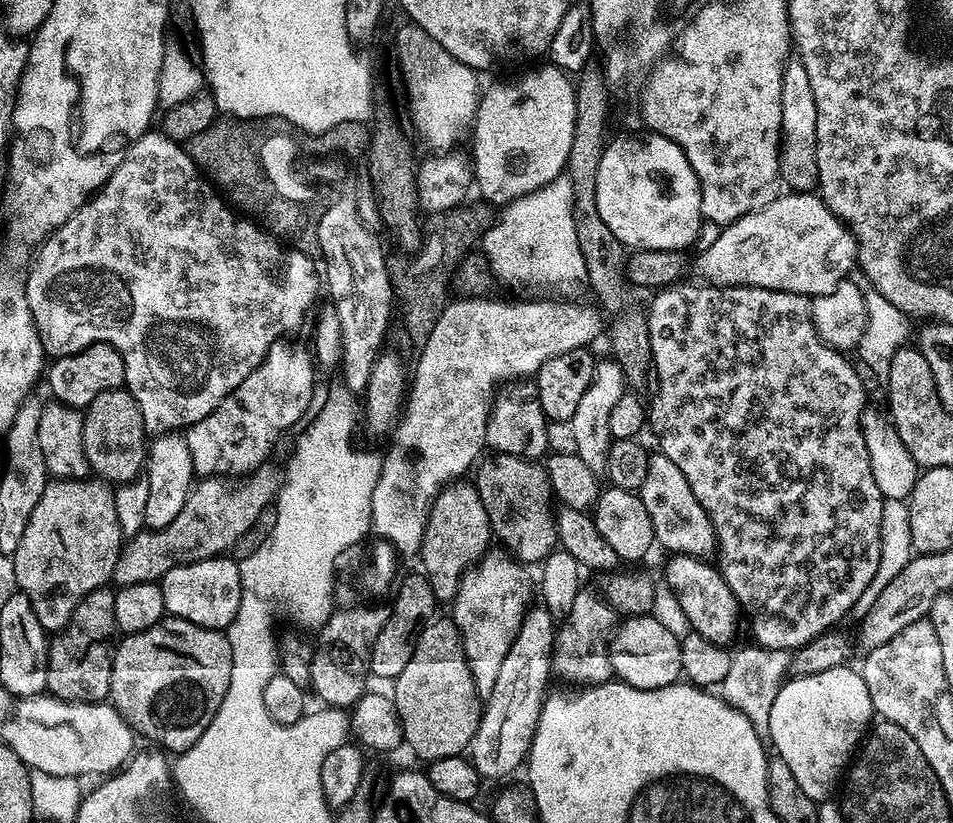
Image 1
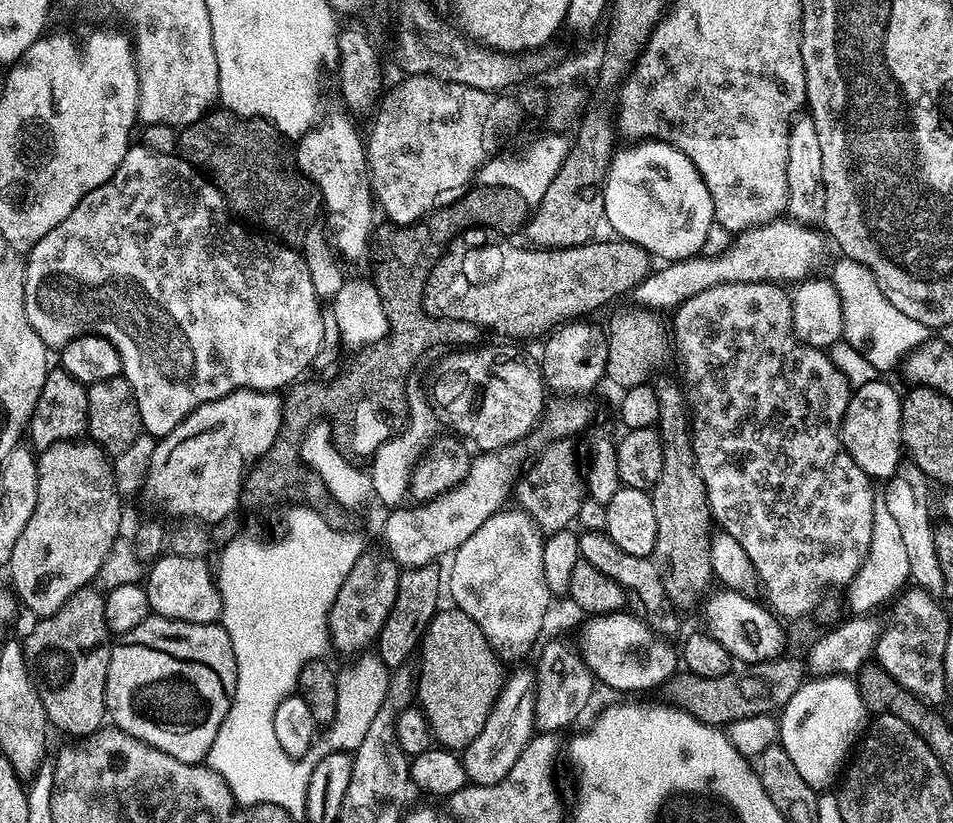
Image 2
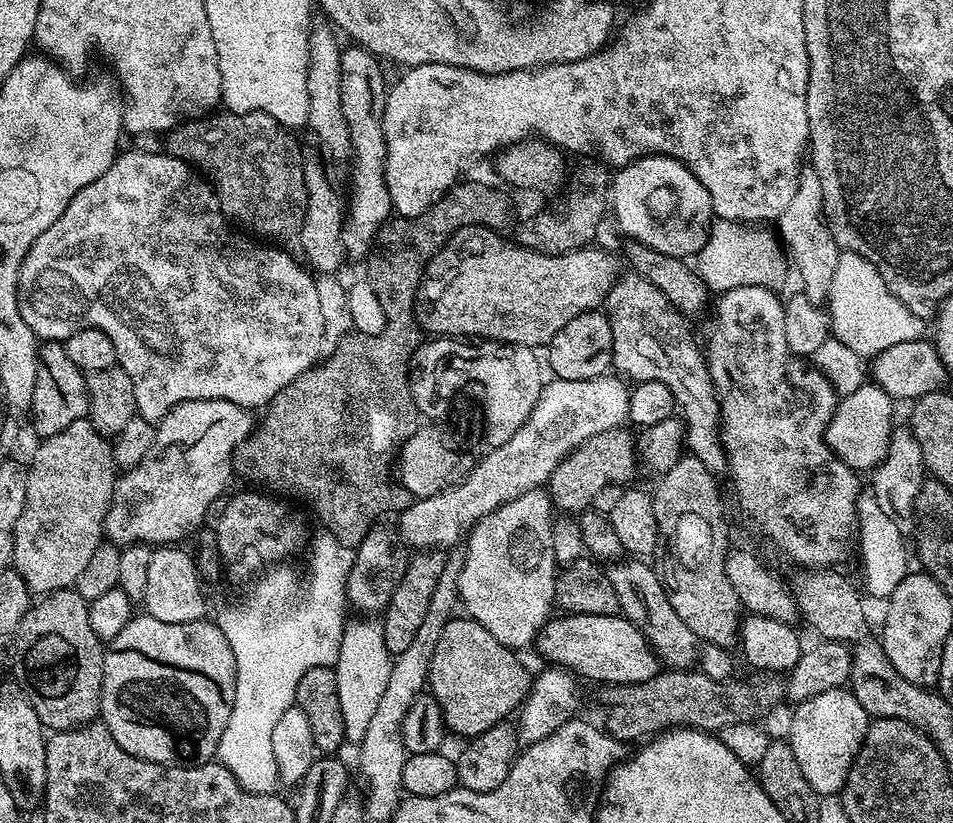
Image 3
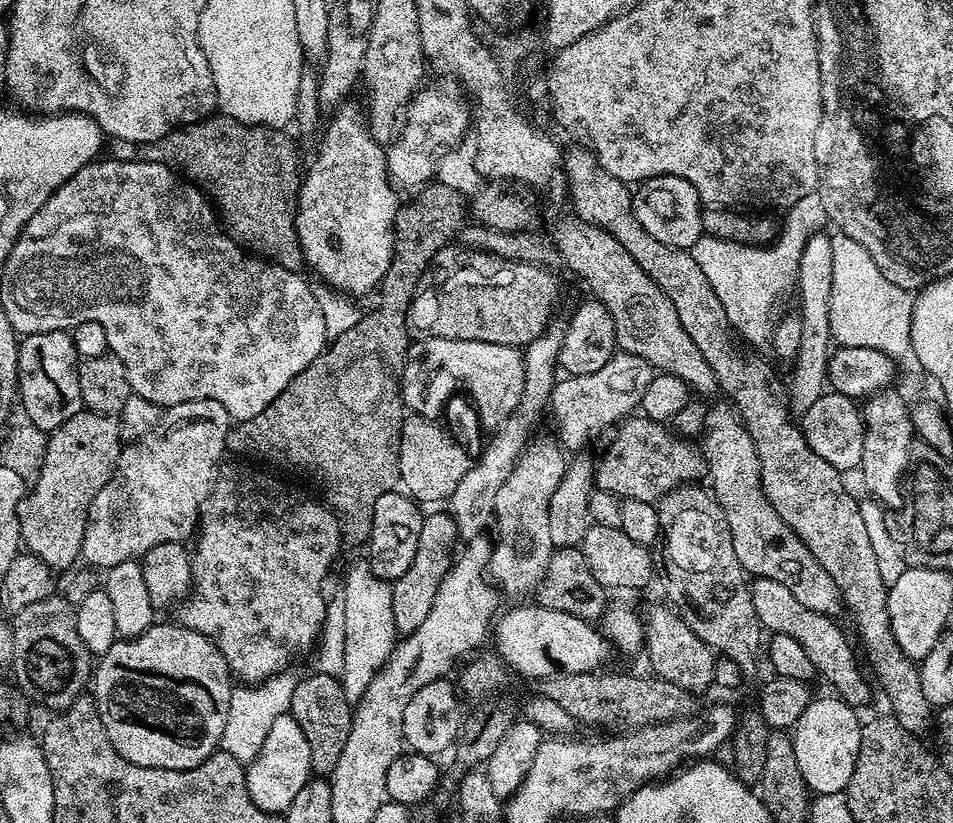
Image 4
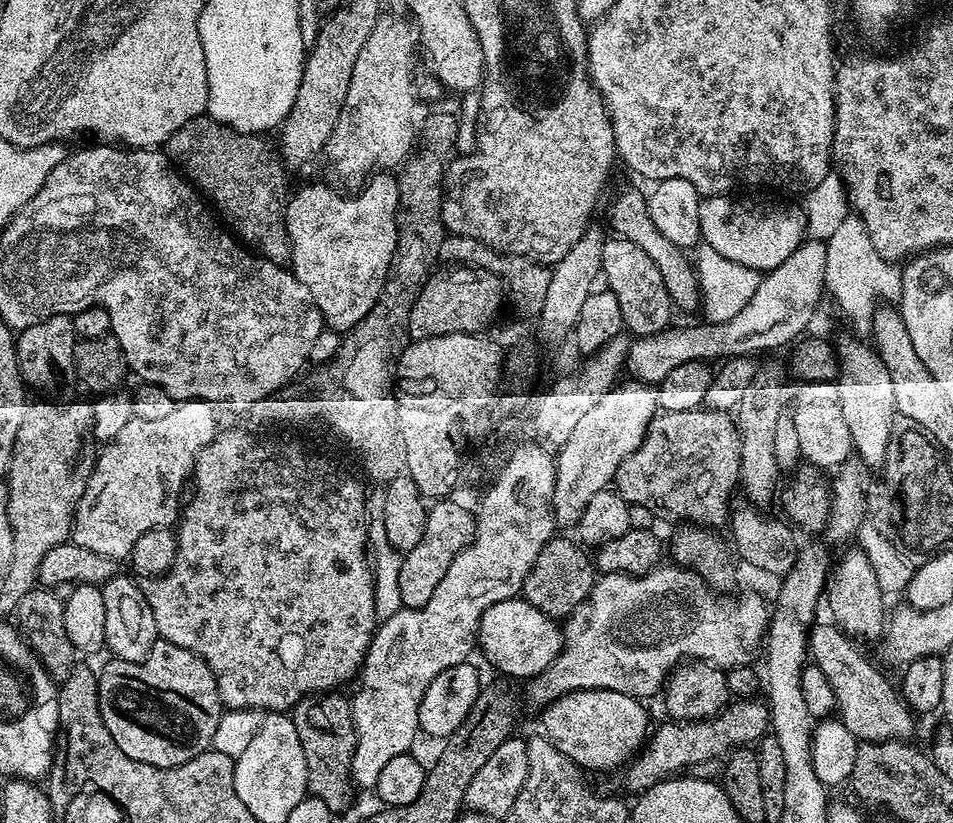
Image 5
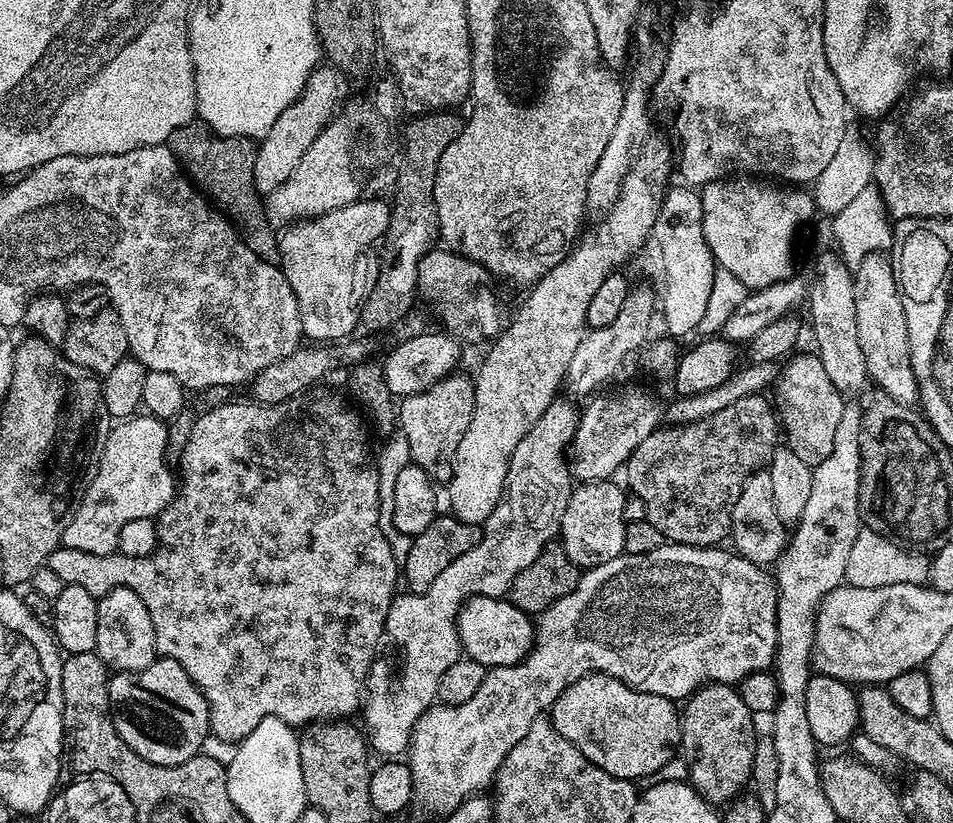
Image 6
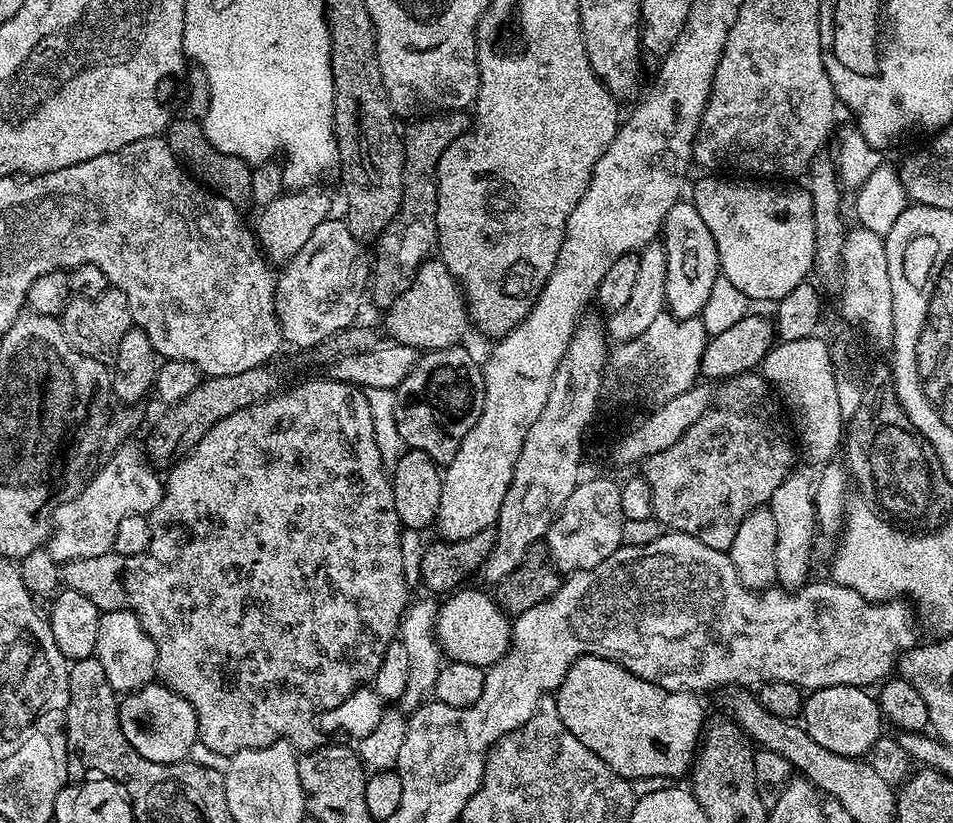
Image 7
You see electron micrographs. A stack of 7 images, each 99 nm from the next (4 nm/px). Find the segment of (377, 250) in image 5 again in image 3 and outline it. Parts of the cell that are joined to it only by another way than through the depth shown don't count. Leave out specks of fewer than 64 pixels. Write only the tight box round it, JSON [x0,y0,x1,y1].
[341,46,393,257]

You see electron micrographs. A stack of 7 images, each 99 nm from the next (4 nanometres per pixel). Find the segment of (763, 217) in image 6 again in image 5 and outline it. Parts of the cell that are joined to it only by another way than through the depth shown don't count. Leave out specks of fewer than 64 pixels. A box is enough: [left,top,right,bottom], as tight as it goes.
[698,195,806,274]

